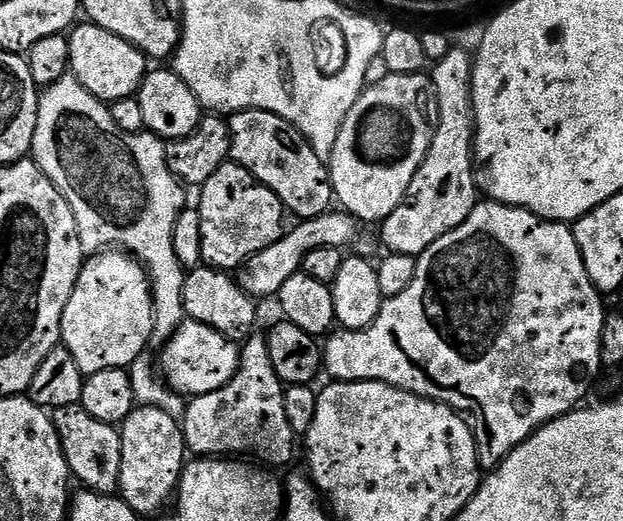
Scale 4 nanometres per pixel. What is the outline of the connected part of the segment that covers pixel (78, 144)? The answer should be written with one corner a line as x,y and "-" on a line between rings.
67,74
61,76
54,84
48,85
41,95
39,95
38,121
36,122
32,159
34,163
40,166
42,173
53,182
56,190
60,190
60,194
64,194
68,206
72,206
72,214
76,214
76,226
80,234
83,253
97,254
103,250
118,249
133,256
146,269
150,277
150,287
154,293
154,335
159,341
169,341
170,335
179,328
184,319
182,310
182,287
186,281
186,272
176,258
176,250
172,250
172,230
176,230
176,218
180,218
182,209
187,207
188,200
186,200
187,189
184,187
182,181
177,180
166,165
166,144
159,140
152,132
145,131
141,136
124,134
120,130
120,126
116,126
116,122
112,122
112,114
110,113
109,107
103,101
97,100
91,92
84,90
84,86
73,74

